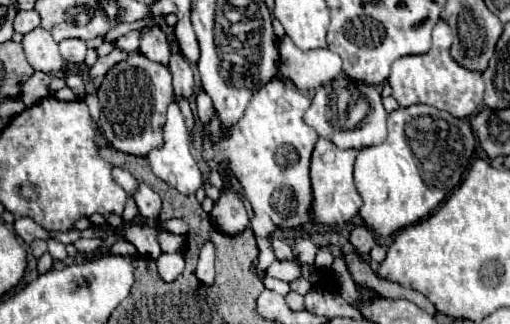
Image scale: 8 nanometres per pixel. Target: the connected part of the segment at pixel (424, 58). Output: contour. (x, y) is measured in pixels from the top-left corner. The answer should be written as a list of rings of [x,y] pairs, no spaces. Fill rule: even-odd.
[[[439,18],[433,30],[433,48],[427,54],[415,56],[401,56],[391,66],[389,84],[393,88],[393,98],[399,106],[413,106],[413,104],[429,104],[439,110],[449,112],[455,118],[469,118],[475,114],[483,104],[483,76],[481,72],[463,68],[451,60],[451,28],[445,20]]]

